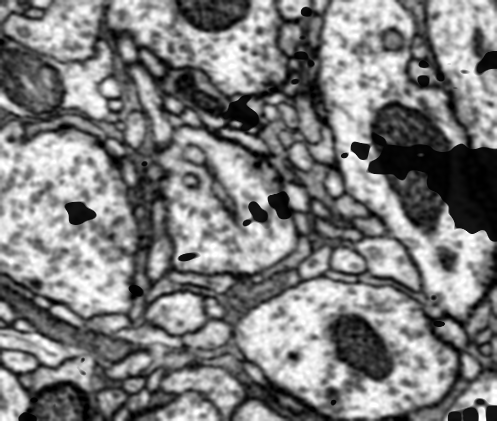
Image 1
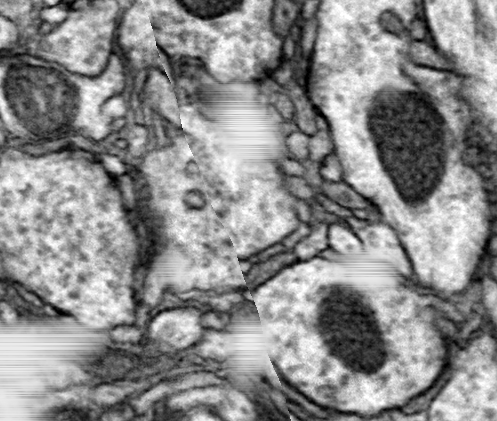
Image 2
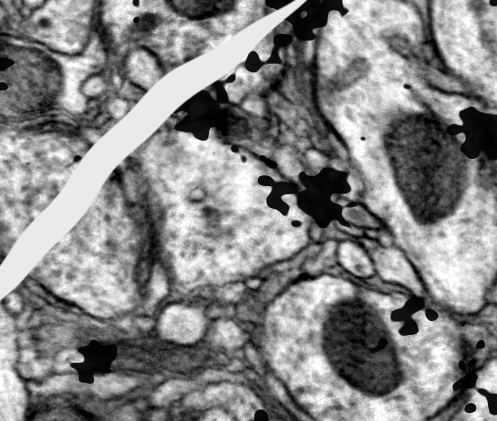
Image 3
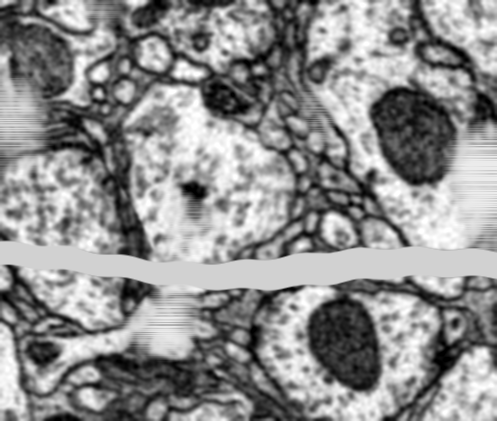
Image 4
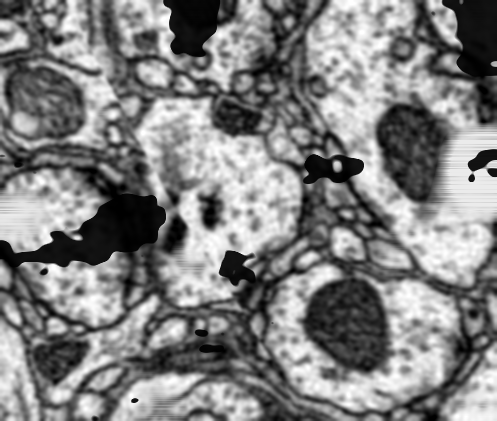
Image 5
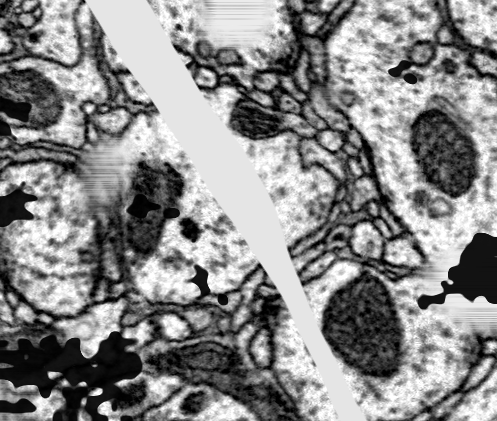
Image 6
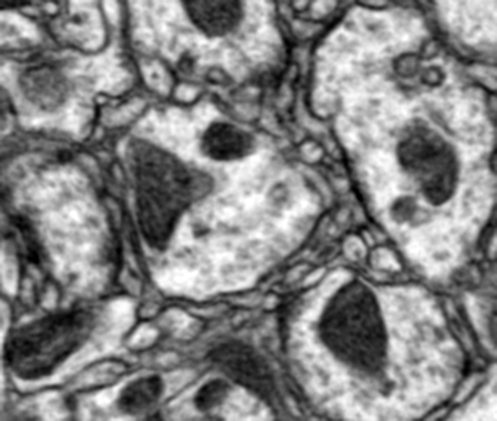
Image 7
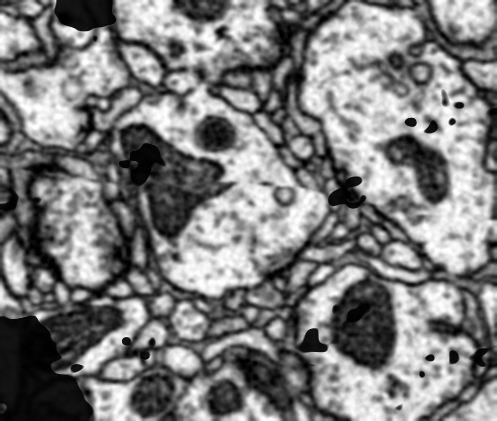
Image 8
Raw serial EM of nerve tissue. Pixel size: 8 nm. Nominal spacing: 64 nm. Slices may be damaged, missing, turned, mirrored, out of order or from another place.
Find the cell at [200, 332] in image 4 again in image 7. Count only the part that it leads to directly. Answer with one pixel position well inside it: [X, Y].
[215, 310]

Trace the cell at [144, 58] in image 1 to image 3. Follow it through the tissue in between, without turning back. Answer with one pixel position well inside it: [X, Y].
[141, 67]

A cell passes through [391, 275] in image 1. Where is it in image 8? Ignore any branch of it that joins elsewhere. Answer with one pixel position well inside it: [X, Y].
[399, 254]

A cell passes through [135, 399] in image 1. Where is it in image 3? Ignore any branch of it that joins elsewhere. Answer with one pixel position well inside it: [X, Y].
[158, 420]

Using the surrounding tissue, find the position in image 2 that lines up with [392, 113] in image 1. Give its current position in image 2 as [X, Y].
[386, 95]

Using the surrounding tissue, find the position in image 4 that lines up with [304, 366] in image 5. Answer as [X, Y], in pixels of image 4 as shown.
[312, 388]

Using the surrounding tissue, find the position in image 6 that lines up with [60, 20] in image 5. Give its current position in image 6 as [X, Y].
[36, 18]

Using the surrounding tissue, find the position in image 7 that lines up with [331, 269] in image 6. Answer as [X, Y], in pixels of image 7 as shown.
[323, 278]

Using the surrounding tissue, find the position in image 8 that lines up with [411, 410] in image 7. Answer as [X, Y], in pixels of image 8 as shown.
[417, 408]

